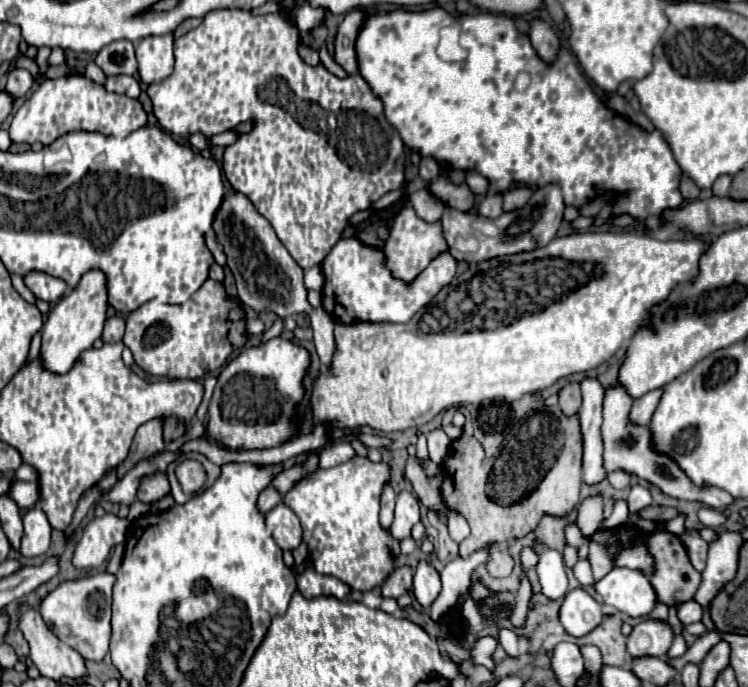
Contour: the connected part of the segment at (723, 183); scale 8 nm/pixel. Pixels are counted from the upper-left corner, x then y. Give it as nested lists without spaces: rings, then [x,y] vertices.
[[[721,176],[715,184],[713,184],[713,194],[723,198],[729,194],[729,188],[731,188],[731,178],[729,176]]]

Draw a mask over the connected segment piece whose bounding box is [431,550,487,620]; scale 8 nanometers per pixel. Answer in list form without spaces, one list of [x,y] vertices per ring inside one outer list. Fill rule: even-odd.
[[[485,550],[475,552],[469,558],[455,558],[451,562],[445,564],[443,572],[441,572],[441,594],[437,596],[437,600],[431,604],[431,618],[439,620],[445,612],[449,612],[451,606],[455,606],[457,598],[469,590],[471,584],[471,576],[475,572],[477,566],[483,564],[483,560],[487,558]]]

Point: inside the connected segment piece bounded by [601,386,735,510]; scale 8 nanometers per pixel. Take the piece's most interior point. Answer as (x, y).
(628, 447)

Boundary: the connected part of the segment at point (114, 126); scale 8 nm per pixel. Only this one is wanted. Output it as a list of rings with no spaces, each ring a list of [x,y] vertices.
[[[69,74],[55,80],[45,78],[37,86],[37,90],[19,106],[17,114],[13,116],[9,136],[13,142],[29,142],[29,144],[41,142],[43,146],[49,146],[55,138],[73,130],[87,130],[87,132],[99,132],[103,136],[125,138],[133,130],[145,124],[147,124],[147,114],[137,98],[107,92],[103,86],[97,86],[97,82],[85,76]]]

